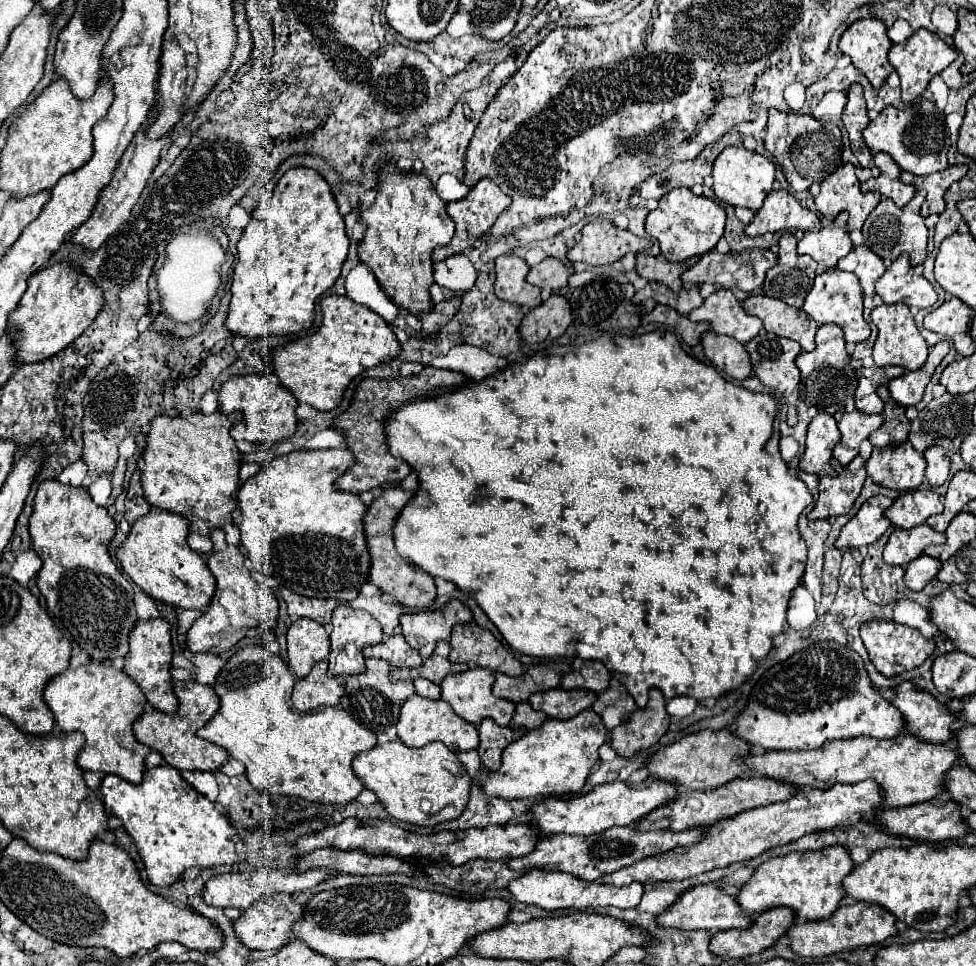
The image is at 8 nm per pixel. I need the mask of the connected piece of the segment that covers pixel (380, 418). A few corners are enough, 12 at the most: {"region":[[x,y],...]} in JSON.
{"region":[[420,374],[362,380],[334,418],[356,458],[336,490],[362,494],[412,470],[388,452],[384,418],[412,396],[466,382]]}

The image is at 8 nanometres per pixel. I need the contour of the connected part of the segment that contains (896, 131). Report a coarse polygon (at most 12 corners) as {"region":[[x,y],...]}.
{"region":[[934,102],[886,106],[864,128],[916,176],[948,166],[950,134]]}

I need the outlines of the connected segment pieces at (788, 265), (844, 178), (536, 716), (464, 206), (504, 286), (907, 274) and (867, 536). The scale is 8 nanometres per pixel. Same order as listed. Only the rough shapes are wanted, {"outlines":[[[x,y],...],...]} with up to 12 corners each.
{"outlines":[[[796,236],[778,240],[778,264],[764,294],[800,308],[812,290],[816,262],[796,252]],[[844,164],[822,182],[816,210],[830,220],[846,210],[860,230],[880,194],[864,194]],[[528,702],[516,704],[510,728],[534,730],[546,714],[536,712]],[[480,180],[466,198],[450,202],[456,234],[434,250],[440,262],[464,252],[510,206],[492,180]],[[508,252],[496,258],[496,296],[538,306],[530,266]],[[908,254],[886,268],[874,288],[886,304],[930,308],[934,286]],[[874,496],[840,530],[836,548],[874,544],[890,526],[892,500]]]}

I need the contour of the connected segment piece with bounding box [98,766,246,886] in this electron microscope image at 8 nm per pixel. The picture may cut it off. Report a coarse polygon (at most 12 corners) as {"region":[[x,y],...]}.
{"region":[[172,766],[100,780],[156,886],[246,846]]}

